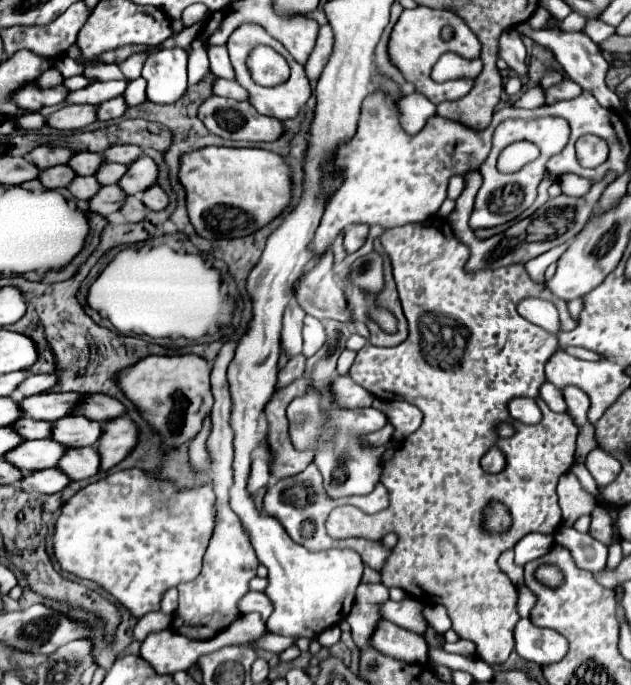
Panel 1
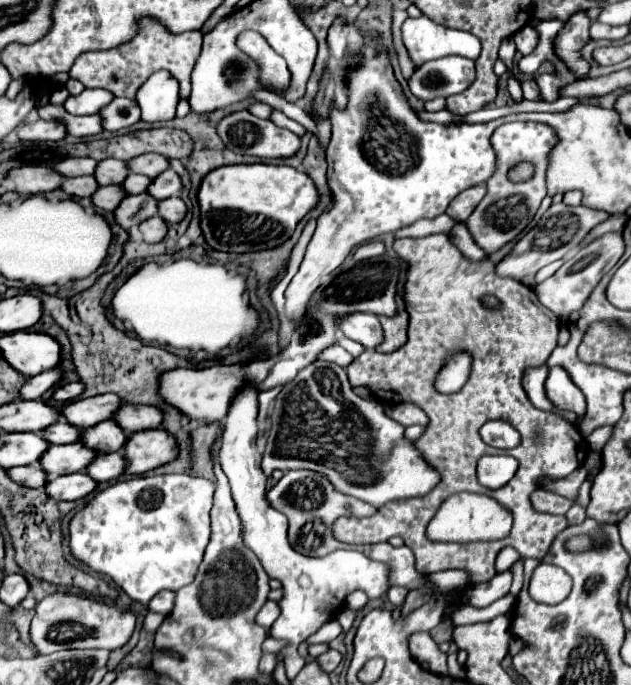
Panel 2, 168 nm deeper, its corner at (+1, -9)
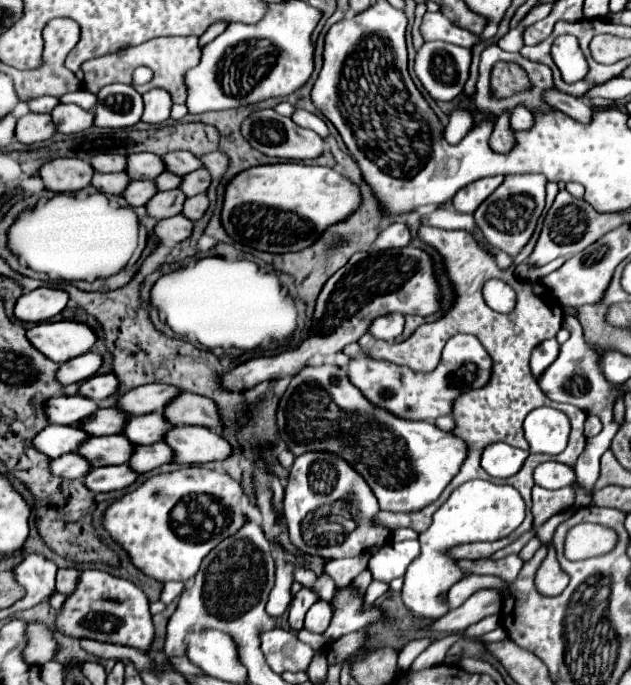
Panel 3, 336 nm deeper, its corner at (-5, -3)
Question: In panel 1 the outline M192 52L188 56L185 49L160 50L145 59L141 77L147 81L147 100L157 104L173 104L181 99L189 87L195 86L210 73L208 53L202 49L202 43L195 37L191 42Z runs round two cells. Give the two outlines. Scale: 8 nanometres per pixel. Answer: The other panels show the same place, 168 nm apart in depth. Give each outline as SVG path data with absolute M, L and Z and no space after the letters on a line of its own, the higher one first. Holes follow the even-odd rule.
M195 37L191 42L192 52L188 57L187 89L195 86L210 73L208 53L202 49L202 43Z
M185 49L160 50L145 59L141 77L147 81L147 100L173 104L187 91L188 55Z

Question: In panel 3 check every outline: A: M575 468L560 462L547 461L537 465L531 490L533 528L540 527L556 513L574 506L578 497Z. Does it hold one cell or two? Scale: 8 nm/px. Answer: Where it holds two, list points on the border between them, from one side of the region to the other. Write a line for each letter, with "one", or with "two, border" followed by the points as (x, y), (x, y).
A: two, border (534, 483), (549, 489), (557, 489), (569, 483), (574, 484)

